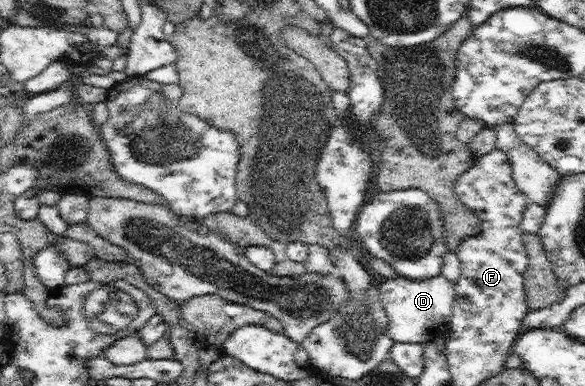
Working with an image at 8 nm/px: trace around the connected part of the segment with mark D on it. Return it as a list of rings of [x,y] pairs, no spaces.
[[[441,273],[436,277],[415,280],[404,276],[380,279],[378,300],[389,319],[387,334],[395,342],[423,343],[446,337],[452,319],[455,285]]]

